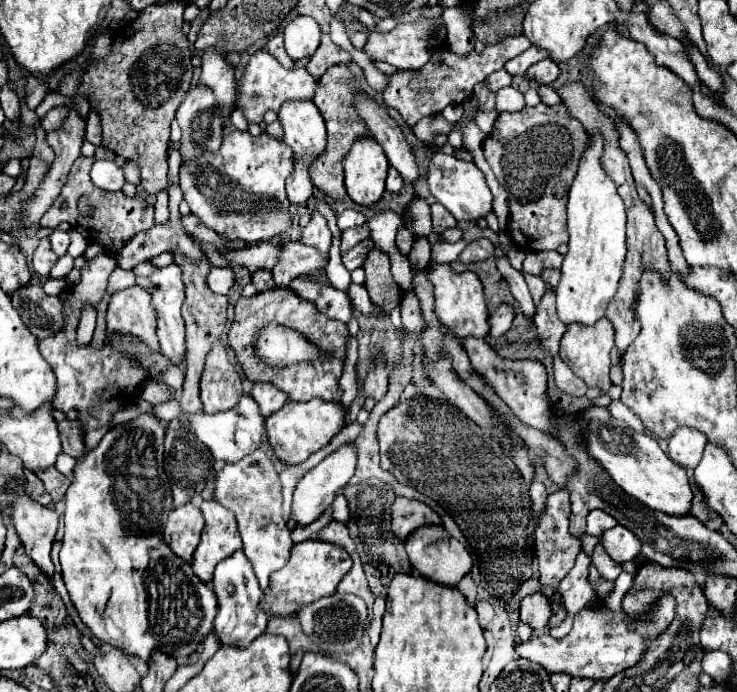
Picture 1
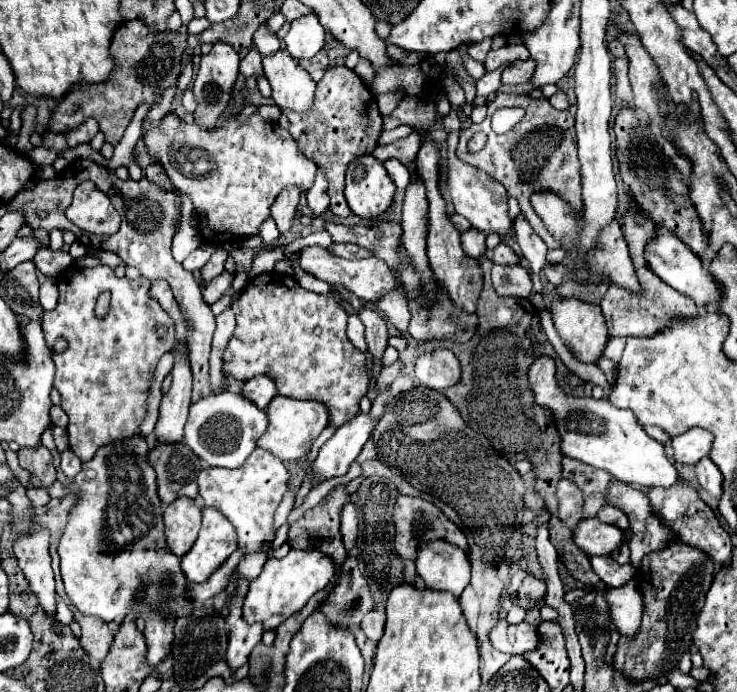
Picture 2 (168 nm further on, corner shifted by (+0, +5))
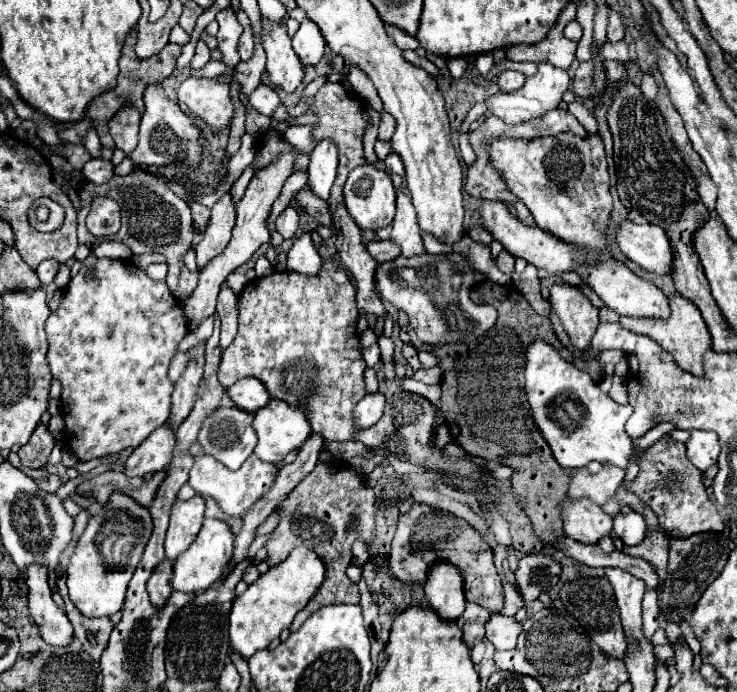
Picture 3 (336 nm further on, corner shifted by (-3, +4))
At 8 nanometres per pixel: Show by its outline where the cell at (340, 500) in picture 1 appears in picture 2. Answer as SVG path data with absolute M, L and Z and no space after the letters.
M347 503L341 511L341 535L343 535L347 555L351 555L351 549L355 547L357 541L357 511L353 503Z

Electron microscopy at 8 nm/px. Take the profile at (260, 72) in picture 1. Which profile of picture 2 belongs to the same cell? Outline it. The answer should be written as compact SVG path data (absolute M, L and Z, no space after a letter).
M261 23L261 27L253 35L253 45L259 49L261 55L273 55L281 43L279 43L277 35L271 33L265 23Z

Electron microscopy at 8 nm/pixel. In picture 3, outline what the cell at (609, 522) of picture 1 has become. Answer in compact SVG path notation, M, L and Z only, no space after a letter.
M618 512L614 516L614 532L626 546L640 544L646 536L644 516L638 514L638 512L628 512L628 514Z

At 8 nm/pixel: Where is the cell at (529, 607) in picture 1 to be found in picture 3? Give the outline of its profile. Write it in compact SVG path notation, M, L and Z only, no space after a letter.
M528 554L520 560L516 570L516 584L526 604L534 602L540 594L548 592L560 580L560 562L544 554Z

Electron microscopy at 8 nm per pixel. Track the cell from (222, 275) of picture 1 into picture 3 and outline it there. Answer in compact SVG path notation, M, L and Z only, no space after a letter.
M232 272L232 274L226 278L226 284L228 284L236 294L240 294L240 290L244 290L244 286L248 284L248 278L246 278L242 272Z

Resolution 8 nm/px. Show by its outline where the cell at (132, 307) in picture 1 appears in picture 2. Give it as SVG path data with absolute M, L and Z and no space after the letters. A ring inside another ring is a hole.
M101 265L93 269L81 269L81 267L69 267L59 273L59 301L57 307L43 313L43 333L47 345L53 349L55 339L63 337L67 341L67 349L63 353L53 351L53 361L57 367L55 383L53 387L61 393L61 407L69 417L67 433L69 433L69 445L71 451L83 459L89 461L95 451L101 445L109 445L113 441L129 439L137 433L139 425L147 417L147 397L151 389L151 379L157 367L159 357L165 351L171 351L175 345L175 323L173 319L161 309L159 301L149 295L151 281L145 277L139 277L135 281L127 277L117 277L111 267ZM103 291L111 291L111 309L105 319L97 319L93 309L95 301ZM163 323L167 325L167 333L163 339L157 339L155 325Z

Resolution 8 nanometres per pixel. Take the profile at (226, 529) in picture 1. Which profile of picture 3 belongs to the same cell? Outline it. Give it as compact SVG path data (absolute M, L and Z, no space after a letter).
M204 518L202 530L198 532L196 540L174 562L172 588L182 590L182 592L202 592L202 590L210 588L214 582L218 582L222 578L224 568L232 560L232 552L234 552L234 534L230 530L230 526L224 520Z

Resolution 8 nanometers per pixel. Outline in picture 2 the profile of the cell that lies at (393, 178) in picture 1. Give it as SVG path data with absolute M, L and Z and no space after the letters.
M387 159L383 165L385 165L391 181L397 185L397 189L405 189L409 185L411 173L409 173L407 165L403 165L399 159Z

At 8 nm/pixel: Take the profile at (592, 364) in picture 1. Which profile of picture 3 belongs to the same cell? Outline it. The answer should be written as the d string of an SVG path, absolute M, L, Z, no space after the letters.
M554 284L550 288L550 304L558 314L572 346L578 350L588 350L600 324L598 308L594 308L578 288L568 284Z

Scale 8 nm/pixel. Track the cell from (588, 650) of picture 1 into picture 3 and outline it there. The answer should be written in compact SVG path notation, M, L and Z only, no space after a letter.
M492 614L486 624L486 638L496 646L496 650L512 650L520 632L522 624L502 614Z

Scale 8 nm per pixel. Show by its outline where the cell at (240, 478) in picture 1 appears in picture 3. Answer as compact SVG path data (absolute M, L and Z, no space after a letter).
M256 454L248 456L248 460L240 466L240 470L228 470L224 464L220 464L216 458L212 456L202 456L194 462L192 470L190 470L190 480L188 484L196 490L196 494L200 496L208 496L212 500L216 500L216 504L220 506L220 510L226 516L232 518L244 518L244 514L260 500L264 498L266 492L270 492L270 488L274 486L276 478L278 478L278 468L276 464L268 464L262 462Z

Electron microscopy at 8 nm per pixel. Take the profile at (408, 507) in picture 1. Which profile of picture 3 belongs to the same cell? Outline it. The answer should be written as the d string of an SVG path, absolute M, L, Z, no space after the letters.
M414 502L406 514L400 516L398 530L390 550L390 568L402 582L424 584L428 568L434 562L448 560L456 564L464 576L464 592L468 602L476 602L492 612L502 608L502 584L492 562L492 550L484 538L462 518L456 518L438 508Z

